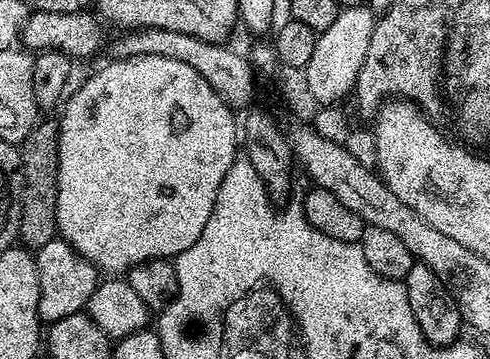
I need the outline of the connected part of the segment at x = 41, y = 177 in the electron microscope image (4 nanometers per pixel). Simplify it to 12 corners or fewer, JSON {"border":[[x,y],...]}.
{"border":[[47,117],[18,144],[18,242],[56,238],[59,125]]}

